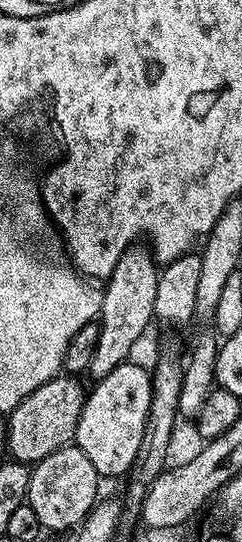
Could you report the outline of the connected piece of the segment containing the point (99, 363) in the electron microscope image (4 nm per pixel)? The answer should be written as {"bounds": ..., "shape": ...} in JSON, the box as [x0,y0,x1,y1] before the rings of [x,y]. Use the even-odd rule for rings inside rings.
{"bounds":[89,245,158,380],"shape":[[[132,245],[122,253],[112,275],[107,278],[100,314],[98,343],[95,356],[90,361],[89,372],[97,380],[107,377],[128,357],[128,350],[147,328],[155,314],[156,287],[158,286],[158,269],[145,247]]]}

